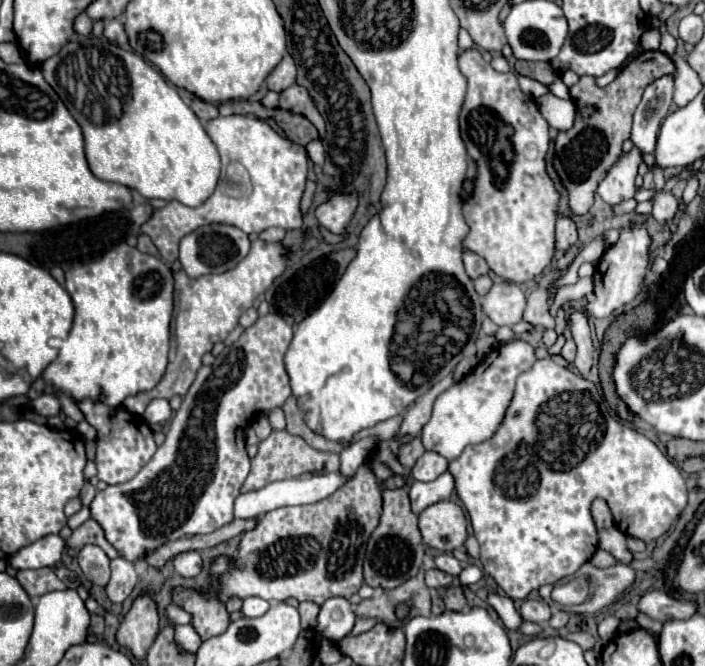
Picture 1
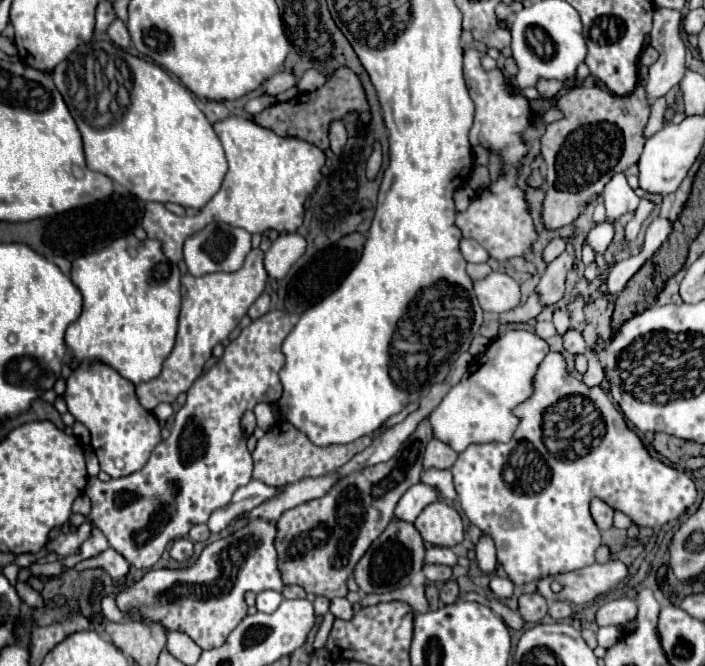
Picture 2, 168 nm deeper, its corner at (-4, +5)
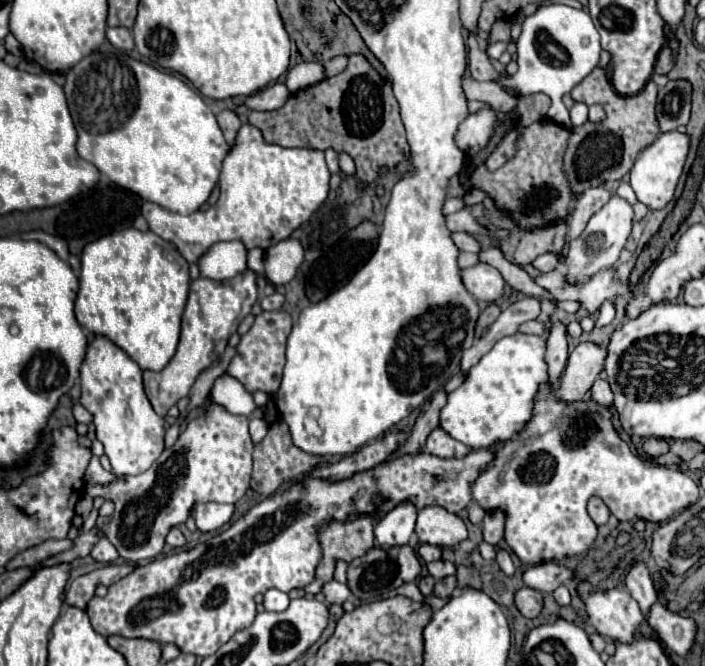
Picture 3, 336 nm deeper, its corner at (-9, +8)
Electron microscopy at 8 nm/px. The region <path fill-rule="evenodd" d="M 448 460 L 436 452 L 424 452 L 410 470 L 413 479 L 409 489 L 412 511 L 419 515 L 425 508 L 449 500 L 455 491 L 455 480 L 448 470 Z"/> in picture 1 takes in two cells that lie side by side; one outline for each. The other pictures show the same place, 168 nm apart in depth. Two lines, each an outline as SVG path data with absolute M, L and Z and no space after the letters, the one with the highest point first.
M424 452L410 470L413 481L430 482L448 469L448 460L436 452Z
M448 469L430 482L413 481L408 491L412 511L419 515L428 506L451 499L453 491L455 491L455 480Z

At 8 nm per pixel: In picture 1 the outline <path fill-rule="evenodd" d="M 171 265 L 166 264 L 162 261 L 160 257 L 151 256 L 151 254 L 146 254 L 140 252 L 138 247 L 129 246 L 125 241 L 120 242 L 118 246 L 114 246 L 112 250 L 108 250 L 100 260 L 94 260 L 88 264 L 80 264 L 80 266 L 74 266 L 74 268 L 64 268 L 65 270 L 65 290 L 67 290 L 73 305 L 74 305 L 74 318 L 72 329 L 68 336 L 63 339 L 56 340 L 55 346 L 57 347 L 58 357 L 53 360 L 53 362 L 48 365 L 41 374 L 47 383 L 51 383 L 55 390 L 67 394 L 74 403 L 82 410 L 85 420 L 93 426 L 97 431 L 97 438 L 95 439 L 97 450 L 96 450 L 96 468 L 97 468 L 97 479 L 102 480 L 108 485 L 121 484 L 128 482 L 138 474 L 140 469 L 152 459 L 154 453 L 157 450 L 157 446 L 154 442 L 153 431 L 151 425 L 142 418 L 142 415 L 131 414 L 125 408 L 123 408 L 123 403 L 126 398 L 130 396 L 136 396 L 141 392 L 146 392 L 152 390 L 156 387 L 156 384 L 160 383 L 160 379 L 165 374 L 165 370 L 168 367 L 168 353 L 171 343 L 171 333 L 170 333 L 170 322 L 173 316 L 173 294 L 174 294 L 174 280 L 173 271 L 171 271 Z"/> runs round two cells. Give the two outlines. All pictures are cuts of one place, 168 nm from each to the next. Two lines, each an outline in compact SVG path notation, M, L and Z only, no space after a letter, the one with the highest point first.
M125 241L108 250L100 260L64 268L64 287L74 305L72 329L68 336L56 340L58 357L43 370L41 378L55 390L67 394L74 403L99 400L110 408L123 407L126 398L155 388L168 367L174 294L170 268L160 257L140 252Z
M99 400L77 402L85 420L97 431L95 439L97 479L108 485L128 482L152 459L157 450L151 425L142 415L131 414L123 407L110 408Z

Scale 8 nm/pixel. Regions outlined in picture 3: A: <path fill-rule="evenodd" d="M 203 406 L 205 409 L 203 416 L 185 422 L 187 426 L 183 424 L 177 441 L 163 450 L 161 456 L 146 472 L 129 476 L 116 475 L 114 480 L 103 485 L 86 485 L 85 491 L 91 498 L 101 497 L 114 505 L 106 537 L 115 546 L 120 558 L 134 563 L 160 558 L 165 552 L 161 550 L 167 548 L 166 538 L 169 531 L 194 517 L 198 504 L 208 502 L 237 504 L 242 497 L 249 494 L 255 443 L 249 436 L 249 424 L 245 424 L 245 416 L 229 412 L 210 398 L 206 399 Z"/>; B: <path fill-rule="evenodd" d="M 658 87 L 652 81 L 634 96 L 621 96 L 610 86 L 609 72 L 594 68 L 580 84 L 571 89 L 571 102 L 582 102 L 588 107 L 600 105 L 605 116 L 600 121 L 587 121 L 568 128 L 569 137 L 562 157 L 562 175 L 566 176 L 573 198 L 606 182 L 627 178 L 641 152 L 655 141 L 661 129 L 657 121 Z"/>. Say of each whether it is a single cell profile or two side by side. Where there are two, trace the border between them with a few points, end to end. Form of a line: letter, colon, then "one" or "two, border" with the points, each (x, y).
A: one
B: one

